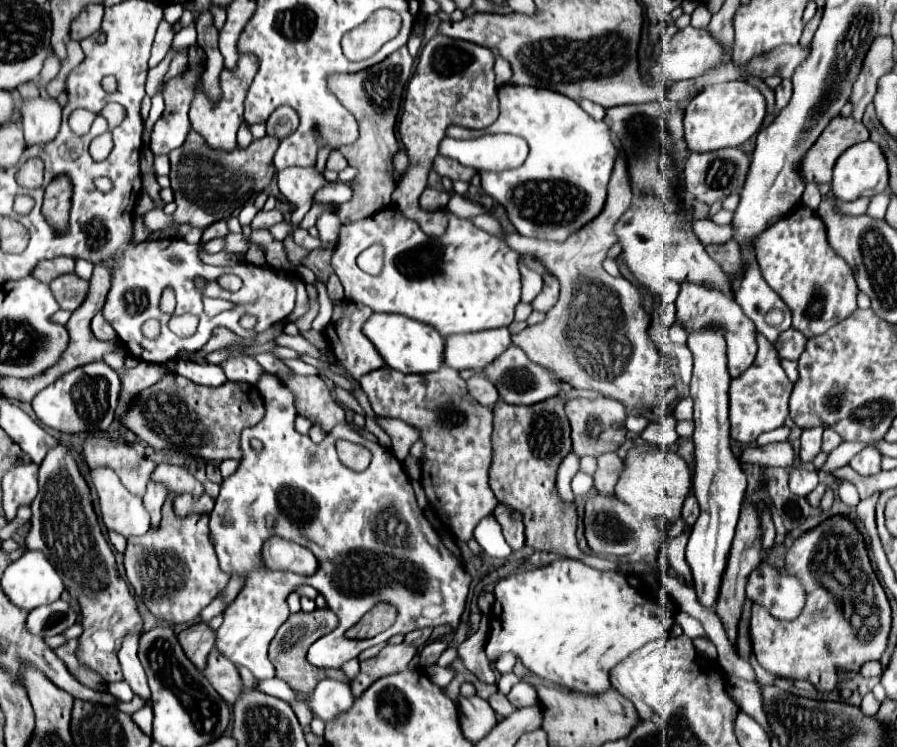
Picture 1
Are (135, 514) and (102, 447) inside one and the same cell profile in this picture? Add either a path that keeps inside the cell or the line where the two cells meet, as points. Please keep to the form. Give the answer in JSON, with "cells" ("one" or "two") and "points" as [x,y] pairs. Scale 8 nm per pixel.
{"cells":"two","points":[[91,469],[99,466],[110,466],[110,469],[115,471],[115,474],[121,479],[123,486],[131,494],[142,497]]}

